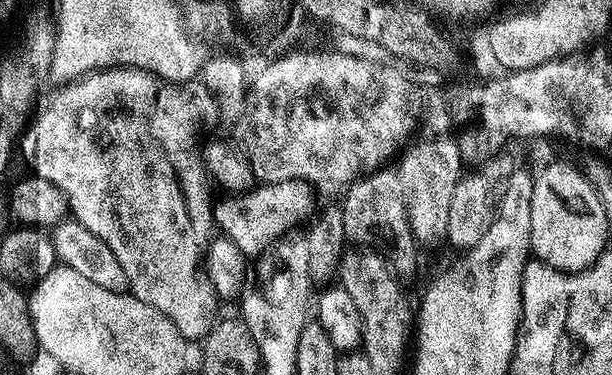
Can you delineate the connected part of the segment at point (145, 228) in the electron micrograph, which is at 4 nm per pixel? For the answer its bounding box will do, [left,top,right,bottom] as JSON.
[20,68,220,340]

